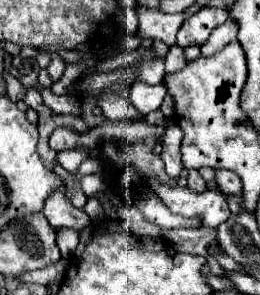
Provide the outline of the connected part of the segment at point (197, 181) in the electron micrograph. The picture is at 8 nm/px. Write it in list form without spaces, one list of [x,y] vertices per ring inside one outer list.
[[[190,170],[190,174],[188,174],[188,188],[192,192],[196,192],[196,194],[206,190],[206,182],[204,182],[204,178],[196,170]]]

